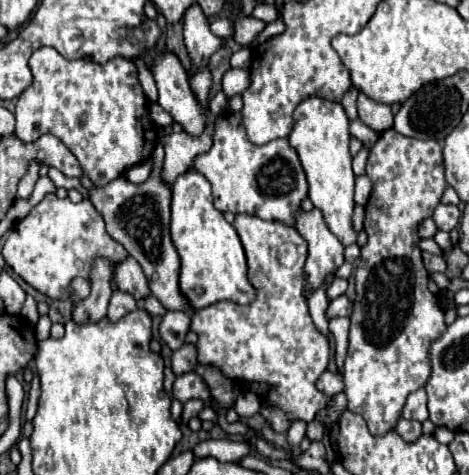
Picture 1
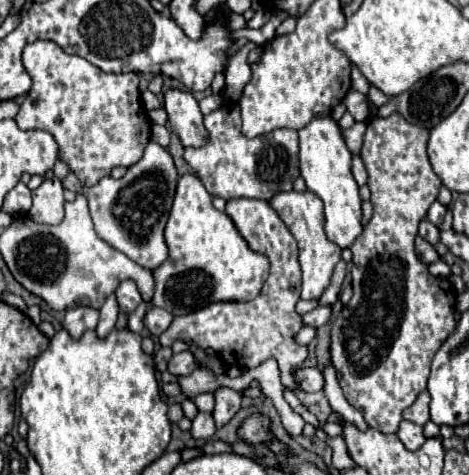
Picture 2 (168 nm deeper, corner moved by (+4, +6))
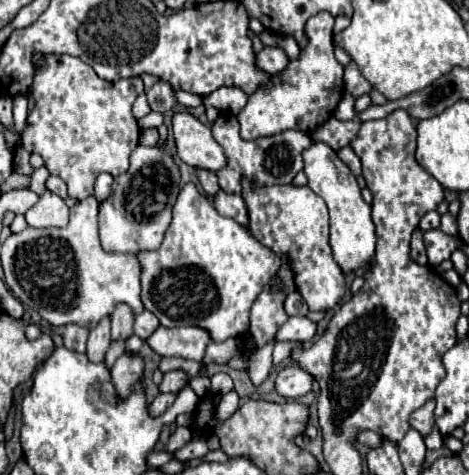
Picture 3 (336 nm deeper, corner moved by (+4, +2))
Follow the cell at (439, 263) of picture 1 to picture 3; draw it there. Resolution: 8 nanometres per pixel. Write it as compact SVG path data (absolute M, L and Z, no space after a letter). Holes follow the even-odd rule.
M416 229L414 235L412 235L412 249L410 249L410 255L412 255L412 259L414 259L418 265L428 265L426 247L424 247L422 231L420 231L420 229Z

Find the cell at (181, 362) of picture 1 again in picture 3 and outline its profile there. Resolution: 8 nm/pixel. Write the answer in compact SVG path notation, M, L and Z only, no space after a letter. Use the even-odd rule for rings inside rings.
M174 369L164 373L164 381L160 383L160 391L172 391L178 393L180 389L184 389L188 385L188 375L182 369Z

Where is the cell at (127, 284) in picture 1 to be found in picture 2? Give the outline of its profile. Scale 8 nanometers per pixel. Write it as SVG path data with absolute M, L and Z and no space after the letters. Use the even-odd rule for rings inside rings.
M122 281L120 287L116 289L116 299L118 299L118 305L120 305L120 311L124 313L134 313L134 309L142 303L142 297L136 289L136 285L132 281Z

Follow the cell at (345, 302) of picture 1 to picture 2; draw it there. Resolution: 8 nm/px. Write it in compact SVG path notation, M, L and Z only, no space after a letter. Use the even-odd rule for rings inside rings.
M326 305L326 307L316 307L314 311L302 315L302 323L318 329L318 327L322 327L324 323L328 323L330 317L332 317L332 309L330 309L328 305Z

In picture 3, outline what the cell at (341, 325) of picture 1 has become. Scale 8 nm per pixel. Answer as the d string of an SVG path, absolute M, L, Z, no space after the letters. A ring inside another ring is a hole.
M360 431L360 433L356 435L356 439L358 439L360 443L364 443L364 445L368 445L368 447L376 447L376 445L380 445L380 441L382 441L382 437L380 437L378 433L374 433L374 431Z

